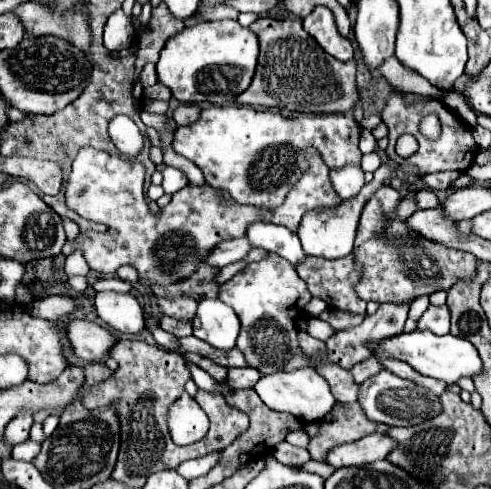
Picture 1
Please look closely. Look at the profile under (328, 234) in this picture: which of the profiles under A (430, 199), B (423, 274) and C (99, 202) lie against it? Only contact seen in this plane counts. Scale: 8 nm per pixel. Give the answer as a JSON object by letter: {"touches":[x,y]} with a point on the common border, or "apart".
{"A":"apart","B":{"touches":[361,212]},"C":{"touches":[316,210]}}

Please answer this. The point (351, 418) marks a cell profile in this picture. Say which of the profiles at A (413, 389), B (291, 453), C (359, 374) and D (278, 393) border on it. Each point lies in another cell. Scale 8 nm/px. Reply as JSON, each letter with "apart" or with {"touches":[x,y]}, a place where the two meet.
{"A":{"touches":[364,413]},"B":{"touches":[308,452]},"C":"apart","D":{"touches":[329,412]}}

